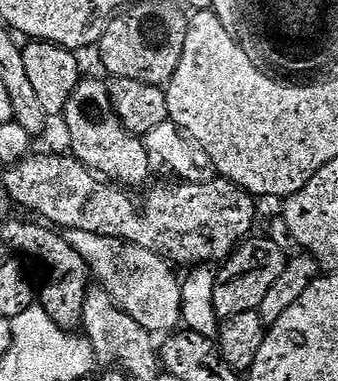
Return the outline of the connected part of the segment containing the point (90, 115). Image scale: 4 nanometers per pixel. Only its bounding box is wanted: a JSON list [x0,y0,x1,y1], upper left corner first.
[61,78,153,189]

